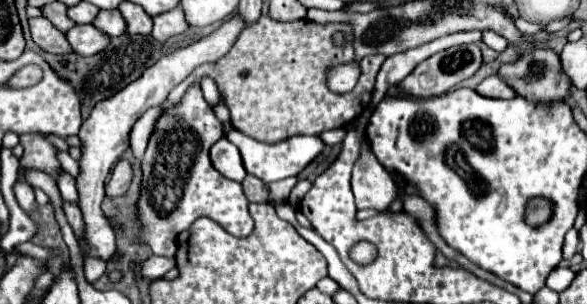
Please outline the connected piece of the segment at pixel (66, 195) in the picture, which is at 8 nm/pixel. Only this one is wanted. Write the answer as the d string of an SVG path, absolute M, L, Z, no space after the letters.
M61 169L61 175L57 179L57 187L59 187L63 199L71 199L75 203L75 199L77 199L77 195L75 195L75 179L63 169Z

